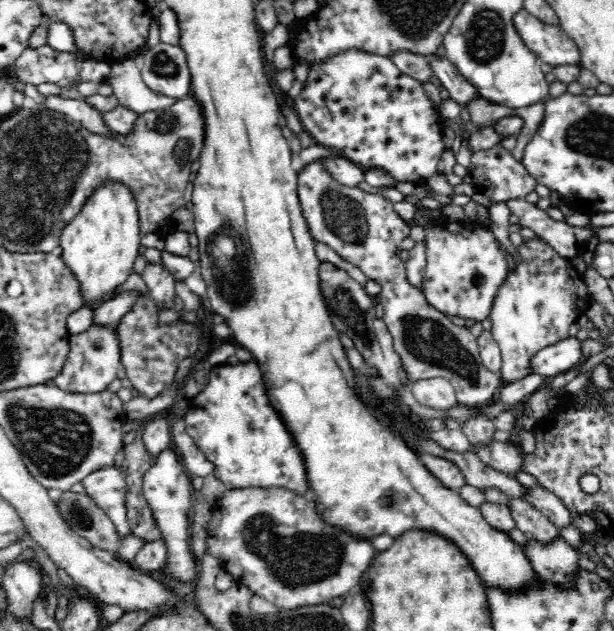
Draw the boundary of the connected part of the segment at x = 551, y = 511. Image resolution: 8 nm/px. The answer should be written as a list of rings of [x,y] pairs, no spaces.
[[[529,488],[529,490],[531,490],[531,495],[521,498],[531,502],[545,517],[548,517],[549,521],[555,524],[557,530],[562,532],[565,527],[573,525],[575,515],[572,513],[572,510],[565,507],[561,498],[543,488]]]

